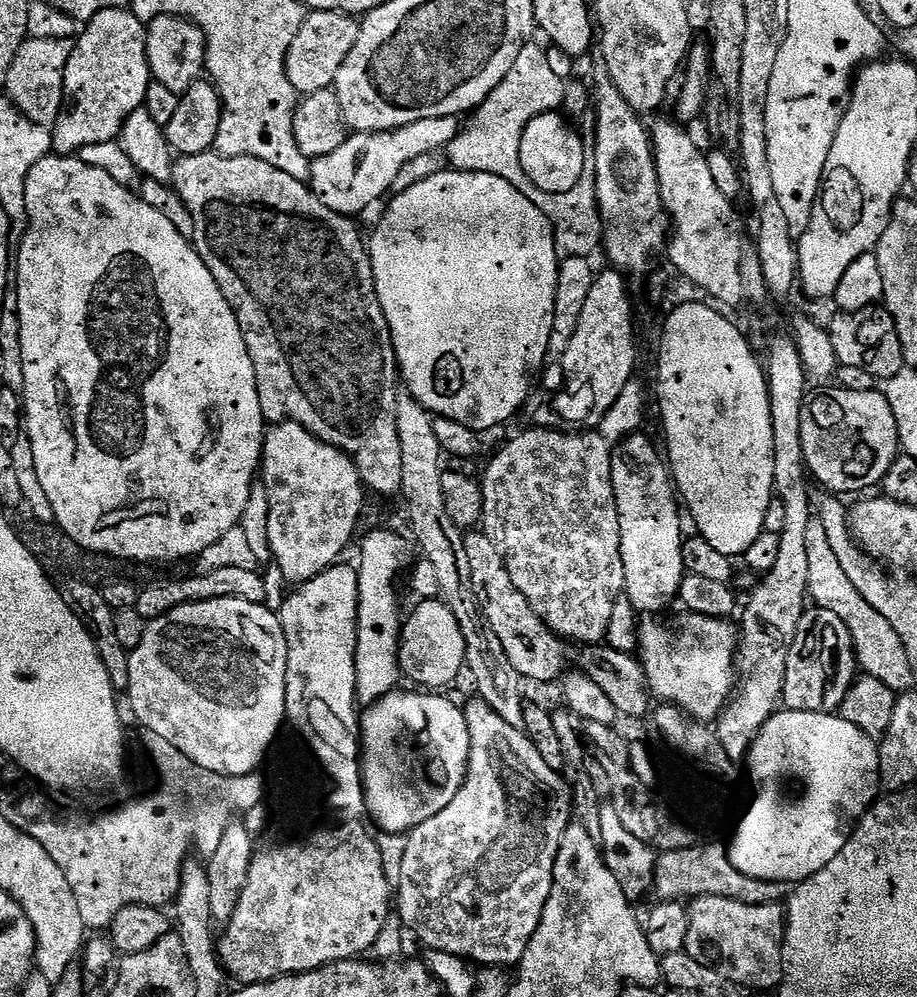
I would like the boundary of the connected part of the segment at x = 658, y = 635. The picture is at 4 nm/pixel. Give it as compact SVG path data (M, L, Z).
M685 611L667 628L660 618L644 618L639 621L638 659L648 679L648 691L657 701L674 704L697 722L712 722L733 695L736 686L736 651L738 628L731 619L719 620L706 614Z

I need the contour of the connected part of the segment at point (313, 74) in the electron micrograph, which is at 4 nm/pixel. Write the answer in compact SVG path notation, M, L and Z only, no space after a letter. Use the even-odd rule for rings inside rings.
M334 10L309 11L286 54L286 70L296 93L305 97L332 88L338 70L342 70L342 62L346 62L346 54L350 54L354 42L358 42L359 33L360 25L355 15Z

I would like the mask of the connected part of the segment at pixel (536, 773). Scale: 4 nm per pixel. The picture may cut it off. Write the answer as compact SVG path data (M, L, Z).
M473 698L468 705L463 705L462 711L468 736L468 763L464 785L443 810L407 833L406 858L402 858L402 862L398 865L398 872L400 872L398 920L409 933L412 931L425 944L425 949L467 958L473 965L476 963L480 964L479 966L505 966L504 964L516 966L526 954L526 946L530 946L530 938L534 938L534 930L538 930L542 922L542 910L546 910L546 902L550 898L558 846L562 842L562 834L574 816L572 794L560 773L555 768L546 766L546 758L538 754L534 742L530 742L528 736L524 735L516 724L506 722L500 717L485 700Z

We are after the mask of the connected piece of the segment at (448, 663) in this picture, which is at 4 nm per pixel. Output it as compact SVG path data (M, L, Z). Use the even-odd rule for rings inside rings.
M421 599L412 613L407 613L401 627L398 662L401 675L426 690L444 690L460 674L467 661L467 644L460 623L443 599Z

